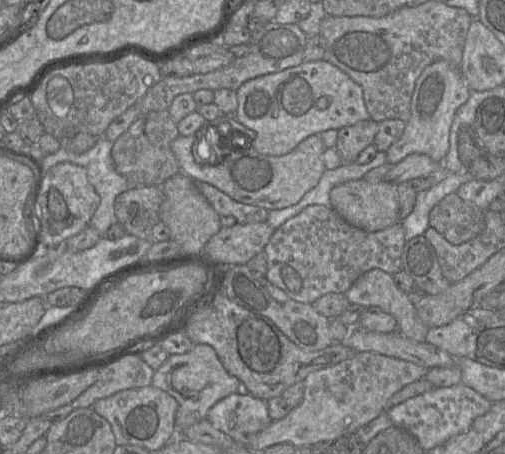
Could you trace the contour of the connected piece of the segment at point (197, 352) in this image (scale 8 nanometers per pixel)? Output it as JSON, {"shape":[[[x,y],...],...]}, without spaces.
{"shape":[[[194,344],[193,348],[182,354],[169,355],[168,359],[158,368],[152,377],[151,385],[157,387],[176,399],[176,437],[184,437],[187,428],[206,418],[209,409],[219,400],[236,393],[240,380],[229,374],[220,362],[215,350],[208,344]]]}

